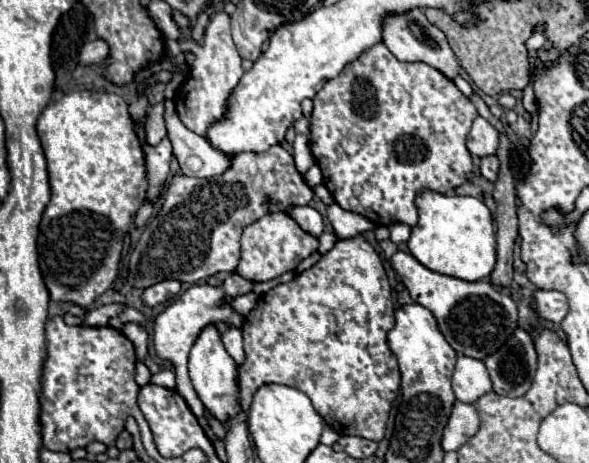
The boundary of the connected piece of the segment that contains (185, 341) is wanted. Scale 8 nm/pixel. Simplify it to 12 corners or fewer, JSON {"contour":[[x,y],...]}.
{"contour":[[252,281],[192,285],[154,321],[154,349],[174,363],[176,391],[216,443],[188,374],[188,351],[208,325],[240,327],[232,299]]}

